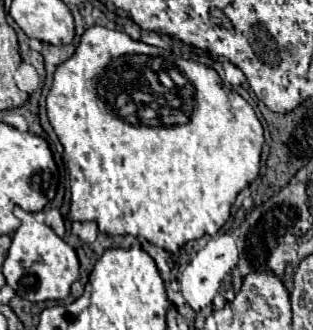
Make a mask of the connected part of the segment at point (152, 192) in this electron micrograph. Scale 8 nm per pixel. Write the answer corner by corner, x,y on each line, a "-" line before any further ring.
105,26
87,28
81,36
81,42
79,42
75,54
57,66
53,86
47,94
47,118
53,126
59,142
63,144
65,160
67,160
67,168
69,168
69,182
71,182
69,218
73,222
97,220
99,230
109,236
115,236
115,234
143,236
145,240
149,240
151,244
157,244
159,248
163,248
167,252
177,252
185,242
189,242
193,238
201,238
207,232
215,234
229,220
231,204
235,202
237,194
241,190
245,190
259,176
263,126
257,120
251,104
243,96
239,96
235,90
225,86
221,76
213,68
209,68
201,62
185,60
181,56
175,56
169,50
149,46
141,40
133,40
125,32
109,30

